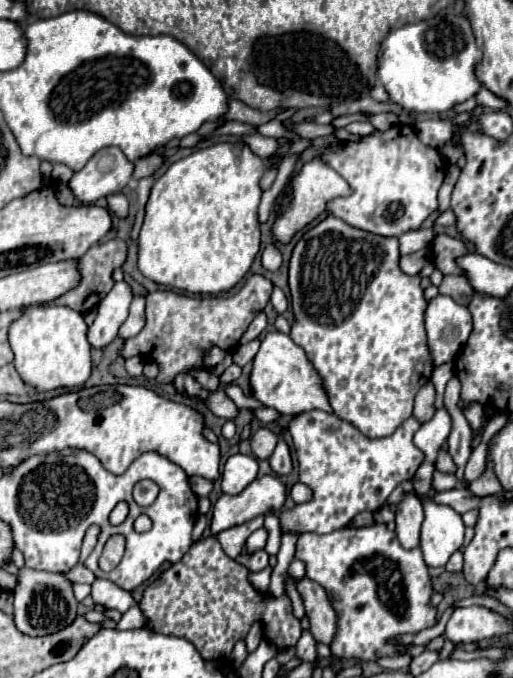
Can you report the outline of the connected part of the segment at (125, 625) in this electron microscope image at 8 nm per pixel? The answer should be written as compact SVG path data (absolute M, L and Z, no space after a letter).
M135 602L135 606L131 606L131 608L123 614L121 622L117 624L117 630L133 630L133 628L143 628L143 626L145 626L145 616L143 616L139 604Z

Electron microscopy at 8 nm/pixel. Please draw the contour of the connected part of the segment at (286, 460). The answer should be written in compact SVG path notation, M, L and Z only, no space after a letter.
M279 440L275 452L269 458L269 464L271 464L273 472L279 476L287 476L291 472L291 456L289 456L289 448L287 448L285 440Z

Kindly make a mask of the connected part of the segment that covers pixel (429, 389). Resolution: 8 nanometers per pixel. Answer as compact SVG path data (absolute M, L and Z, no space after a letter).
M429 380L429 382L417 392L417 396L415 396L413 416L415 416L417 420L423 420L423 422L429 420L429 418L433 416L433 412L435 412L433 402L435 402L435 386L433 386L433 382Z

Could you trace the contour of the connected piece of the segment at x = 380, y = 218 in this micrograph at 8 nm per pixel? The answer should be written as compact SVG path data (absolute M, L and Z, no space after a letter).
M401 124L375 136L363 136L361 142L345 142L337 150L327 150L321 154L323 160L333 166L351 186L353 194L345 198L335 198L329 202L329 212L347 224L379 234L379 236L401 236L409 230L417 230L431 212L437 210L437 192L445 178L445 162L435 148L425 146L415 128Z

